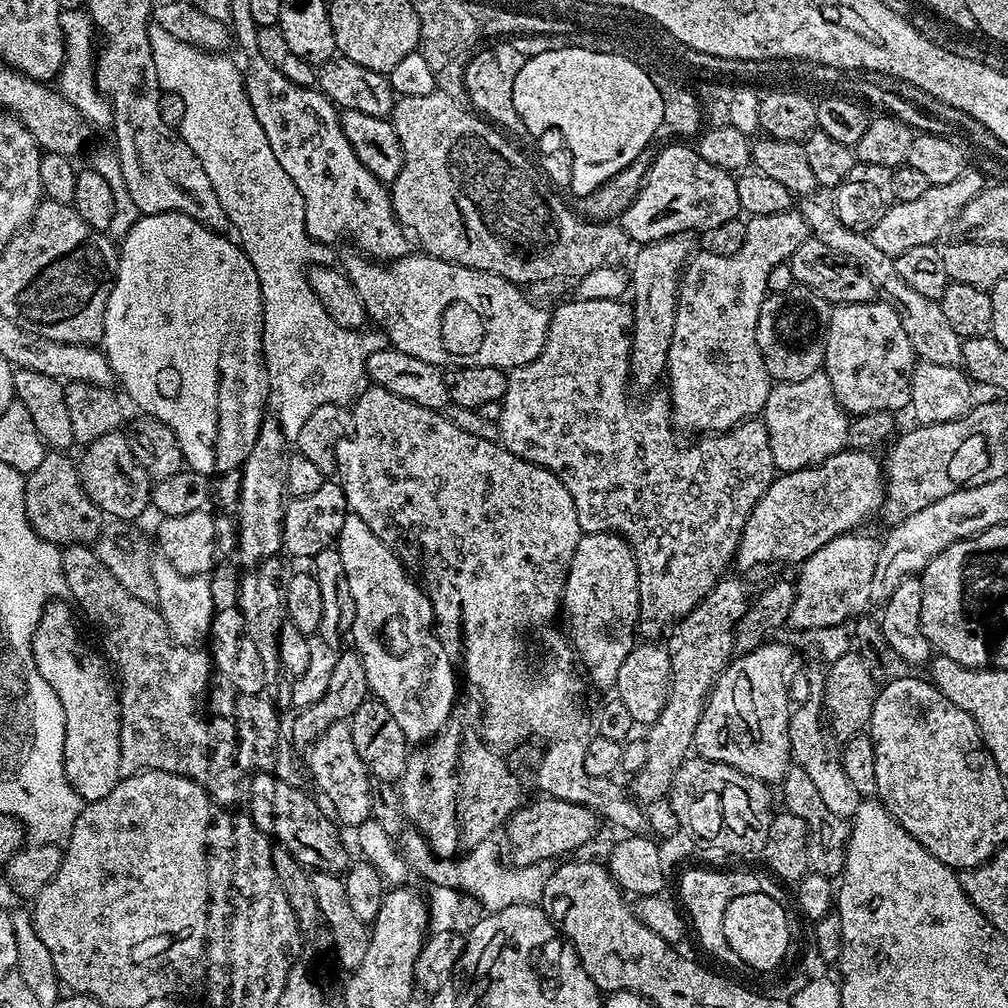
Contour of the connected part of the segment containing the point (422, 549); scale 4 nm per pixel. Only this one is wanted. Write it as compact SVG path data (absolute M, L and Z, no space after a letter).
M375 386L365 387L363 391L357 395L354 403L351 405L350 411L352 413L352 434L349 439L342 441L339 446L336 447L336 471L338 473L338 482L346 494L346 502L348 503L351 515L362 518L362 522L366 522L366 526L370 526L370 530L372 533L374 533L375 536L382 538L384 545L386 545L386 547L388 547L389 550L392 551L396 557L398 557L401 564L403 564L404 567L408 569L409 573L414 574L415 579L422 585L424 592L428 596L428 601L432 604L434 631L436 635L439 636L440 641L442 642L442 646L446 649L446 651L449 652L449 654L456 654L456 651L458 651L460 648L460 656L462 659L464 659L464 672L462 668L463 679L465 676L465 678L468 679L469 682L472 683L478 691L480 691L480 696L482 699L484 699L484 717L482 717L480 720L481 725L479 724L479 727L482 729L483 739L487 741L489 745L499 746L501 749L512 748L515 746L515 744L520 744L523 742L523 740L530 739L531 736L537 736L537 738L540 740L549 740L548 749L545 750L544 757L541 758L540 765L538 765L536 768L536 780L538 783L540 783L540 788L542 791L544 791L541 793L543 793L545 797L553 796L559 800L565 800L566 802L574 802L575 804L586 806L587 808L591 809L592 812L595 812L601 821L609 820L610 823L617 824L617 826L620 828L625 828L623 830L625 833L643 833L645 829L648 828L648 819L645 816L645 809L641 807L641 805L637 803L635 799L633 799L633 797L630 795L629 789L627 787L619 788L619 786L615 784L617 781L612 778L594 778L590 774L586 774L586 770L584 769L586 746L589 742L592 741L592 731L594 724L590 719L590 716L587 716L587 714L584 713L584 704L582 701L580 701L580 695L582 695L584 692L585 681L582 679L582 676L582 681L580 681L580 676L578 673L576 673L576 664L578 668L577 653L574 651L569 637L565 635L565 633L563 636L563 634L560 633L559 626L555 624L556 615L559 617L562 612L564 583L568 577L568 567L574 558L574 550L578 546L578 542L580 541L582 535L582 526L578 522L578 514L574 510L574 498L570 498L570 490L566 490L566 486L562 486L562 482L550 470L539 468L537 464L532 464L528 460L518 458L513 454L513 452L508 452L506 449L504 449L503 444L497 442L495 439L492 439L492 441L487 440L487 438L484 436L476 437L474 433L467 432L467 430L464 428L459 428L459 426L456 425L454 421L447 420L447 418L444 417L445 413L443 411L437 410L435 408L427 408L426 406L418 406L414 402L410 402L398 394L390 394L390 390L386 390L385 388L378 388Z

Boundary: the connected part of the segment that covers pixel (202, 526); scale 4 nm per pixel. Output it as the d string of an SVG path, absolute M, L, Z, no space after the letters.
M201 510L194 514L165 516L154 532L154 544L159 555L164 556L174 570L187 576L208 576L211 568L223 556L232 556L236 546L236 525L228 514L217 514L212 510Z

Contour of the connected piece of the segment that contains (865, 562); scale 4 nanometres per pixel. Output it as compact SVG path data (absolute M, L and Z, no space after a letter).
M859 531L842 534L826 542L822 550L814 550L814 554L799 565L800 577L794 580L796 597L788 615L791 627L815 630L844 626L869 611L873 603L870 586L874 583L874 570L878 567L881 541L860 535Z

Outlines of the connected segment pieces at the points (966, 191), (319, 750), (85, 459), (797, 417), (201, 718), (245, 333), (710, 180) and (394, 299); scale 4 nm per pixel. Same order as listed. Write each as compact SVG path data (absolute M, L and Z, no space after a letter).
M972 166L965 167L964 173L954 178L954 182L929 184L919 198L914 198L911 202L897 202L890 210L886 210L882 222L872 227L870 235L874 246L878 246L878 250L882 250L887 256L895 258L906 254L906 250L911 250L913 246L936 244L939 236L955 225L966 202L973 200L985 186L983 174Z
M348 720L334 722L330 730L326 730L310 745L306 755L308 755L308 772L312 775L313 782L320 787L321 794L332 803L331 811L335 819L341 825L349 824L349 829L352 830L369 820L372 777L369 776L362 758L358 758L358 750L354 746L353 736L350 735Z
M123 431L102 434L94 442L90 442L78 456L80 481L82 490L98 506L105 517L113 520L139 521L144 511L149 511L152 498L153 481L148 479L146 470L138 466L138 458L134 458L134 450L130 450L130 442Z
M823 370L810 374L810 378L802 378L802 382L773 383L766 398L762 419L770 434L770 454L774 454L774 462L781 473L821 464L826 458L845 451L848 443L849 413L845 412L844 407L838 402L830 378Z
M68 546L63 549L62 555L67 595L96 627L96 632L100 635L99 647L114 672L116 667L120 697L121 773L131 774L145 770L173 772L201 784L217 804L232 806L240 792L242 796L242 785L250 774L272 772L280 760L280 720L276 717L271 702L264 700L263 695L243 696L216 671L216 665L207 651L179 644L170 634L159 608L128 593L115 580L114 574L106 570L91 547Z
M163 212L157 216L141 215L140 219L128 233L124 235L118 248L116 280L112 283L112 293L104 315L104 339L102 351L108 356L112 367L112 375L124 387L123 395L133 400L140 407L141 413L158 418L174 430L178 438L178 446L182 446L182 454L187 467L195 472L202 472L211 478L217 472L225 472L231 468L240 468L244 459L254 446L254 438L258 438L258 430L266 415L266 405L270 400L268 390L268 371L264 368L264 351L262 350L262 290L258 286L258 274L254 274L254 266L244 249L235 239L227 240L227 235L214 232L202 226L194 218L181 212Z
M672 144L664 148L656 156L652 169L648 168L639 191L632 198L631 204L619 213L618 223L627 234L629 241L637 245L649 244L665 240L668 236L685 234L707 234L714 226L722 226L722 222L730 222L741 215L742 209L738 202L738 186L736 176L706 162L699 156L695 147L684 144Z
M363 254L355 255L342 264L343 271L347 272L350 282L358 290L358 298L362 298L368 320L388 335L389 345L399 352L448 370L470 366L511 370L536 360L538 354L542 354L542 346L548 337L550 312L539 308L524 293L527 291L521 285L512 284L493 272L458 266L427 254L409 254L391 262L377 262Z

